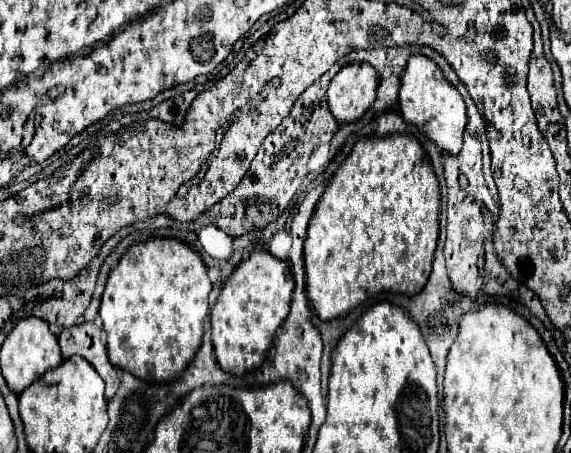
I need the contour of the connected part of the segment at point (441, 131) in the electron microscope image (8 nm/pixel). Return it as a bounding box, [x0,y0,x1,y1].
[399,54,467,154]

